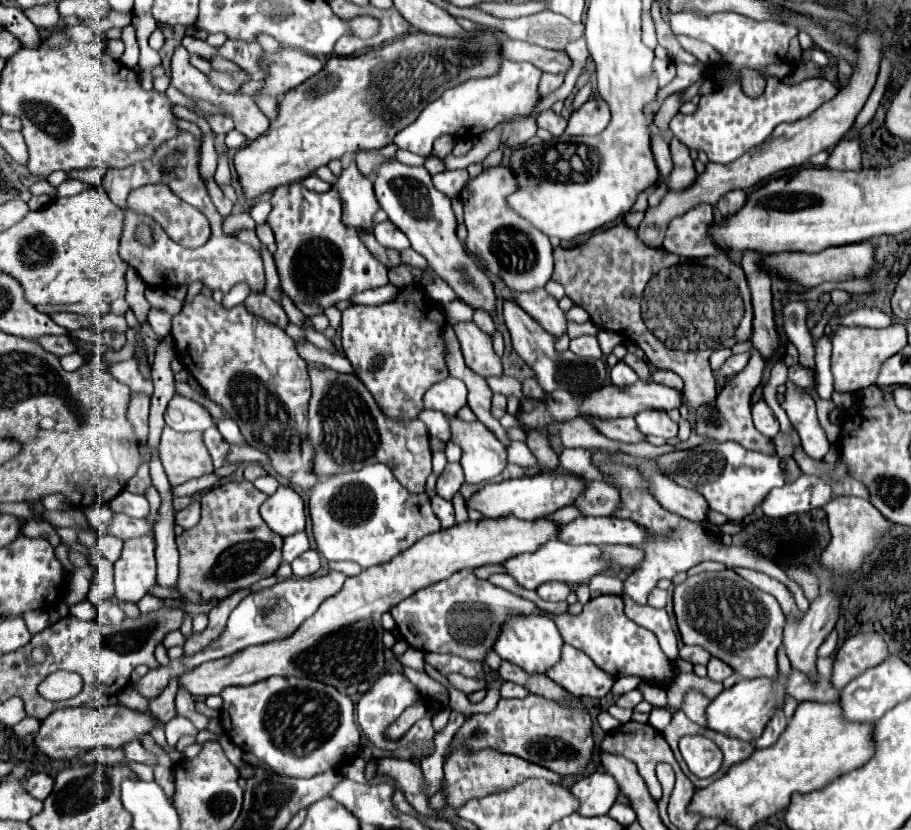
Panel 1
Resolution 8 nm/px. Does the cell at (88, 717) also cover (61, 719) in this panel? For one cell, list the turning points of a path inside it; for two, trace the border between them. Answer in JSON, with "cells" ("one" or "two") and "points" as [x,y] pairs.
{"cells":"one","points":[[77,722]]}

